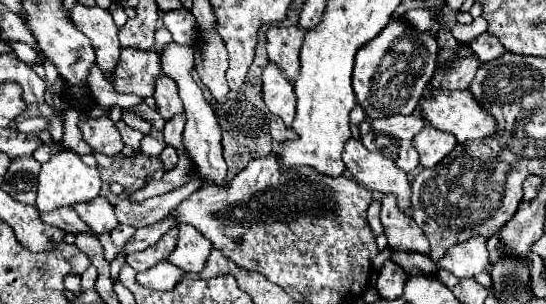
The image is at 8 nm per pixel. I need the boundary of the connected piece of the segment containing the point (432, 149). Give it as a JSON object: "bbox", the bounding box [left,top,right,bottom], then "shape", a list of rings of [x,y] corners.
{"bbox":[413,121,457,167],"shape":[[[425,121],[425,127],[415,135],[413,145],[419,151],[421,167],[433,167],[455,149],[457,139],[445,131],[433,129],[433,125]]]}

